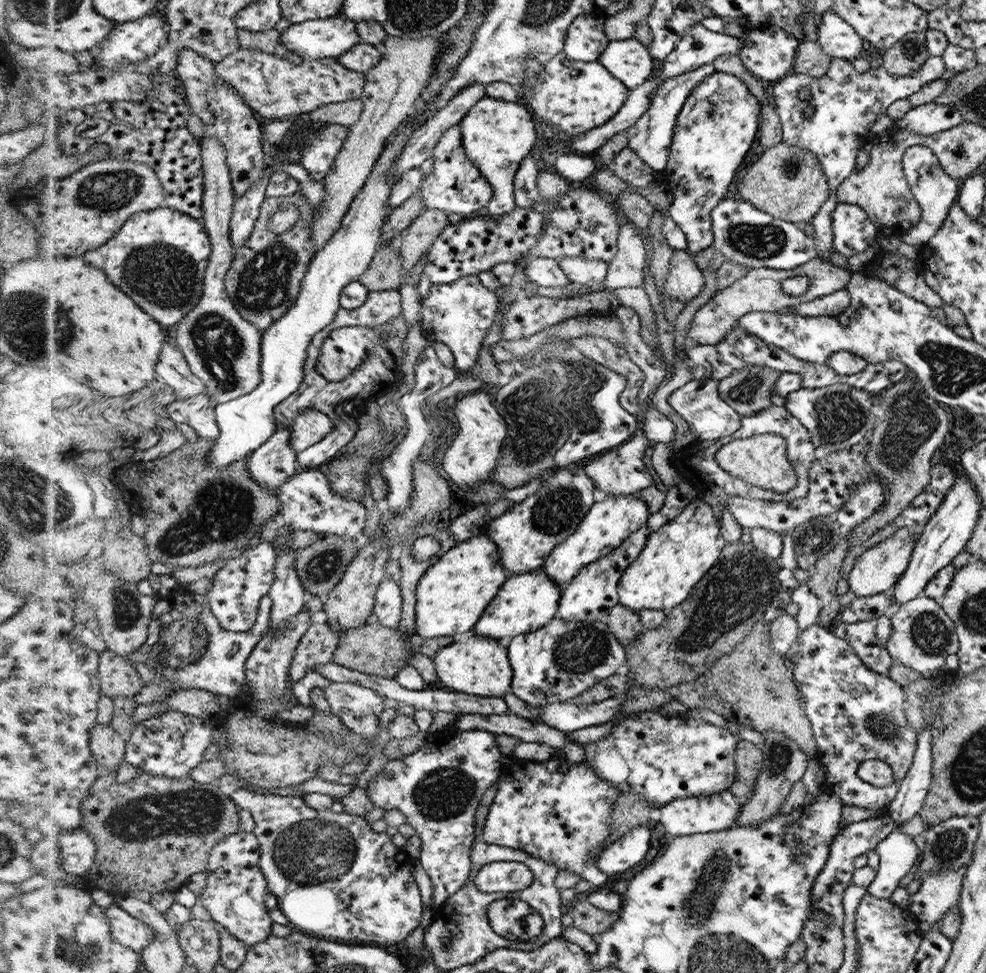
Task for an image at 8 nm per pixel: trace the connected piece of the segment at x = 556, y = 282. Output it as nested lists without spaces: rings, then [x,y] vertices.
[[[544,257],[529,258],[525,265],[525,275],[528,283],[539,286],[561,288],[572,281],[555,259]]]

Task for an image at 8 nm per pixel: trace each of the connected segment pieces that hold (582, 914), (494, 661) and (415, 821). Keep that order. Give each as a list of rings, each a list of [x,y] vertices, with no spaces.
[[[580,902],[572,908],[573,923],[571,926],[575,926],[586,934],[600,934],[619,919],[619,911],[614,913],[606,911],[606,914],[602,914],[602,909],[594,910],[594,905],[590,906],[589,902]]]
[[[474,635],[466,642],[454,642],[442,648],[432,660],[437,681],[448,691],[486,697],[504,697],[511,691],[513,670],[508,660],[508,650],[498,639]]]
[[[470,730],[452,734],[439,743],[437,737],[432,740],[433,749],[428,754],[417,752],[401,759],[389,759],[376,778],[368,784],[368,798],[373,806],[384,810],[400,810],[406,816],[415,834],[422,841],[420,864],[426,870],[433,884],[432,909],[444,904],[460,890],[472,875],[472,848],[477,841],[476,818],[480,802],[486,790],[501,776],[504,761],[500,747],[497,746],[497,733],[488,730]]]

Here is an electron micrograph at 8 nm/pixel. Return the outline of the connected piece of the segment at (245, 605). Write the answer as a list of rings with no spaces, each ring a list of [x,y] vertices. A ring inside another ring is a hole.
[[[263,543],[248,550],[245,555],[230,560],[215,579],[212,589],[205,595],[213,612],[221,619],[224,628],[235,633],[255,631],[263,598],[271,593],[276,583],[276,566],[279,552],[274,543]]]

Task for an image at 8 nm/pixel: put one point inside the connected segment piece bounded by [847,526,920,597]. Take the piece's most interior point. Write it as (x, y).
(878, 570)

